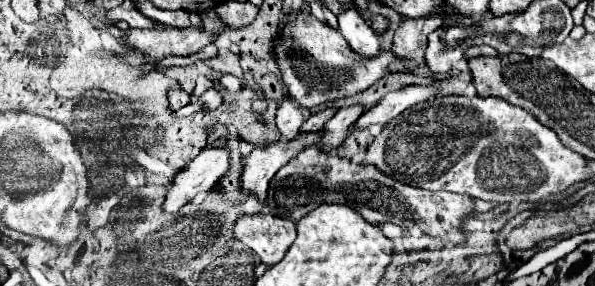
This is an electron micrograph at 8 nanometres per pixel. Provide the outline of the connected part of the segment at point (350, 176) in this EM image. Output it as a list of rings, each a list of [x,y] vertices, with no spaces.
[[[319,146],[307,148],[307,152],[301,152],[299,156],[295,156],[295,160],[289,160],[273,176],[267,190],[269,212],[293,222],[297,222],[311,208],[317,208],[319,204],[333,204],[333,202],[355,208],[361,216],[365,216],[367,222],[373,222],[373,224],[393,222],[401,228],[417,226],[421,228],[421,232],[427,232],[431,236],[441,236],[453,244],[459,244],[463,240],[461,218],[473,214],[471,196],[451,194],[445,190],[439,190],[439,192],[419,190],[393,180],[373,164],[367,164],[367,166],[353,164],[351,160],[345,160],[321,150]]]

